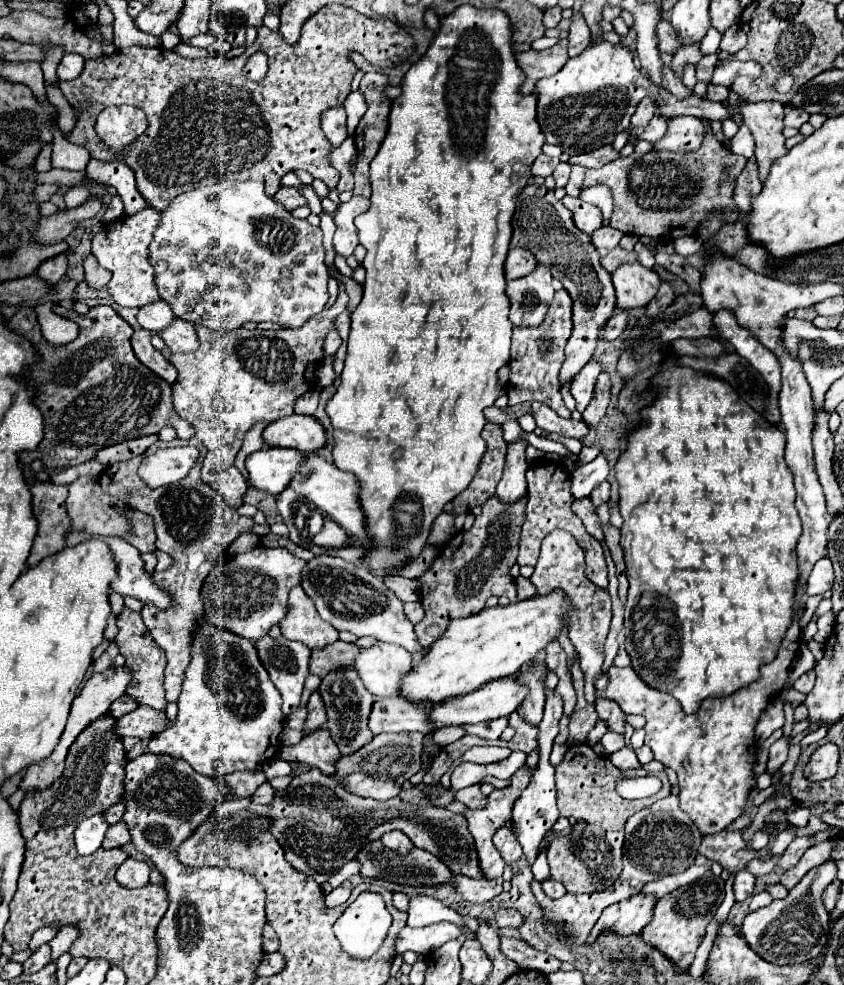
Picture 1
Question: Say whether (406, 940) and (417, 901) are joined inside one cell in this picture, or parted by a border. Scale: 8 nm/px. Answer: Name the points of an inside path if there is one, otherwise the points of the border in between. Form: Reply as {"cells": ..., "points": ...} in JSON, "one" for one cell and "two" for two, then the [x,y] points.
{"cells":"two","points":[[407,925],[411,926],[412,928],[419,928],[429,926],[433,923],[446,921],[454,923],[456,926],[459,926],[463,931]]}

